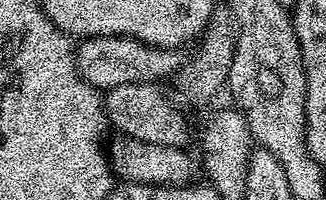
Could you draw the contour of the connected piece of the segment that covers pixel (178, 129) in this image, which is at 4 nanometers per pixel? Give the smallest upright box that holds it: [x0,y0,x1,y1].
[104,83,190,148]

